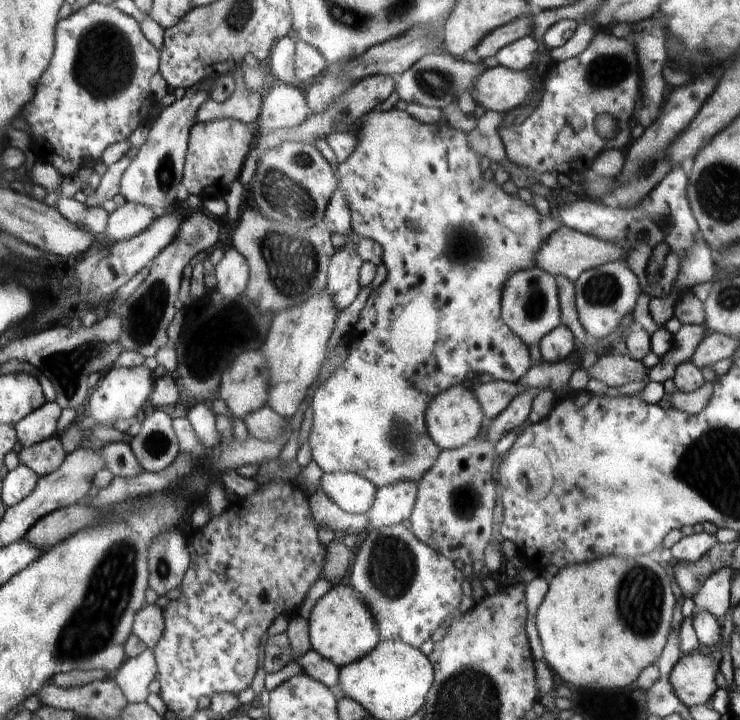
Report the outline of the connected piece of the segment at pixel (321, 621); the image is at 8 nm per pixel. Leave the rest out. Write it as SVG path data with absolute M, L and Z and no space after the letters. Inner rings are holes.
M353 584L333 586L311 612L311 642L313 650L335 662L339 668L347 668L357 660L363 660L383 642L379 624L361 592Z

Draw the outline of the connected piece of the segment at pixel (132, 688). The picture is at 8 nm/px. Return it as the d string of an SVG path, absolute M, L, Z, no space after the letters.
M145 650L141 656L129 660L113 676L125 692L129 704L143 704L149 700L149 684L159 674L159 662L155 650Z

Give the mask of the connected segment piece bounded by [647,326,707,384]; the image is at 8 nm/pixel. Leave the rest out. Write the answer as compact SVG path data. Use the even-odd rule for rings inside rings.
M681 326L679 332L673 336L669 352L665 356L661 356L653 368L649 368L647 380L663 384L665 380L673 378L677 366L693 360L695 350L697 350L699 342L705 338L705 334L707 334L705 326Z

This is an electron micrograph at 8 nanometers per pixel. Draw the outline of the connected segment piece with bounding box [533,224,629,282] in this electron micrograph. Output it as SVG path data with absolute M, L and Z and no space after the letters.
M559 226L559 230L555 230L551 236L547 236L547 242L541 246L541 250L535 254L535 266L533 268L539 268L547 274L551 274L553 278L557 276L565 276L567 280L575 282L579 278L581 272L585 270L591 270L591 268L599 268L603 264L609 264L609 262L617 262L617 260L625 260L629 262L627 254L617 248L617 246L611 246L609 242L603 242L595 236L587 236L583 232L577 232L577 230L571 230L567 226Z

